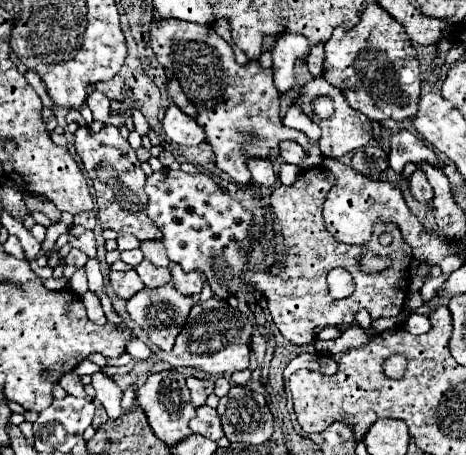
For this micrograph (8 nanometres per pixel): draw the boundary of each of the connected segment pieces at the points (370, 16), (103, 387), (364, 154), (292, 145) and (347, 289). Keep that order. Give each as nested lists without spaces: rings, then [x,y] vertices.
[[[368,4],[360,16],[360,22],[352,30],[342,30],[342,28],[334,30],[332,38],[324,46],[324,78],[328,84],[332,84],[344,94],[346,102],[354,110],[360,110],[374,122],[380,122],[386,118],[406,120],[414,116],[414,110],[418,110],[420,70],[418,70],[416,48],[408,40],[404,26],[398,24],[378,4]]]
[[[102,372],[92,374],[92,386],[96,390],[96,398],[102,402],[102,406],[106,408],[110,420],[118,420],[122,416],[122,408],[120,408],[120,400],[122,400],[122,390],[114,384],[112,378],[108,378]]]
[[[364,146],[362,150],[356,150],[352,156],[352,168],[366,178],[372,180],[386,180],[388,172],[388,154],[382,148],[376,146]]]
[[[284,140],[284,142],[280,142],[280,156],[288,164],[300,164],[300,160],[304,158],[304,150],[298,142]]]
[[[334,268],[330,274],[328,274],[328,290],[330,290],[330,296],[334,299],[347,298],[354,292],[354,280],[350,276],[350,272],[342,270],[342,268]]]

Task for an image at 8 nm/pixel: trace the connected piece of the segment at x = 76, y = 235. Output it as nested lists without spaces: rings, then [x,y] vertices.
[[[72,226],[70,228],[70,244],[78,250],[82,250],[88,258],[96,258],[96,242],[94,242],[94,232],[84,228],[84,226]]]

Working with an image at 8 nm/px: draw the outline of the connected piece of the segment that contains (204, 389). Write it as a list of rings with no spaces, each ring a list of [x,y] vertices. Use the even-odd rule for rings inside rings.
[[[186,378],[186,386],[192,394],[192,406],[194,408],[200,408],[204,406],[208,394],[212,394],[214,390],[214,380],[208,378],[208,380],[198,380],[198,378]]]

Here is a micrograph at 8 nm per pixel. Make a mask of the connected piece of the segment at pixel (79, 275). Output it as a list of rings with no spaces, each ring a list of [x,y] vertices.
[[[80,268],[80,270],[74,272],[74,276],[72,276],[72,280],[70,280],[70,286],[72,286],[74,294],[78,294],[80,298],[88,292],[88,280],[86,280],[86,272],[84,272],[84,268]]]

